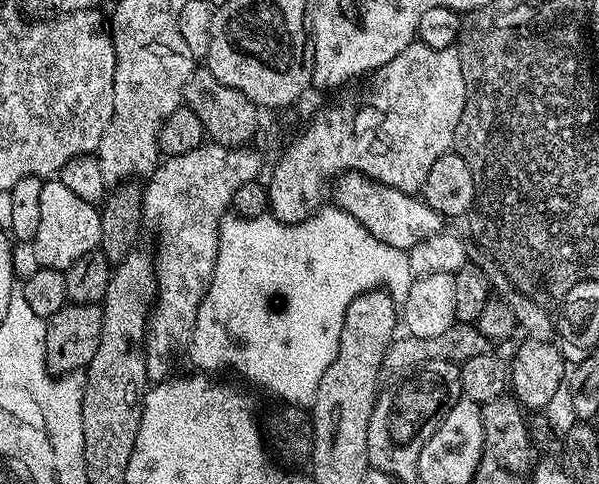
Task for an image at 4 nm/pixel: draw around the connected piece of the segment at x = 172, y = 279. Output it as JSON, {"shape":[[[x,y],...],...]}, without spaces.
{"shape":[[[207,141],[189,153],[166,156],[146,180],[143,187],[143,217],[146,226],[151,226],[159,238],[159,248],[153,251],[159,294],[155,297],[155,305],[147,321],[147,338],[143,344],[148,380],[162,381],[168,378],[172,374],[171,366],[175,358],[190,348],[193,325],[197,325],[197,309],[211,284],[213,269],[217,265],[219,224],[232,206],[234,191],[246,182],[258,180],[261,175],[259,170],[263,167],[263,159],[251,150],[247,147],[223,147]]]}

